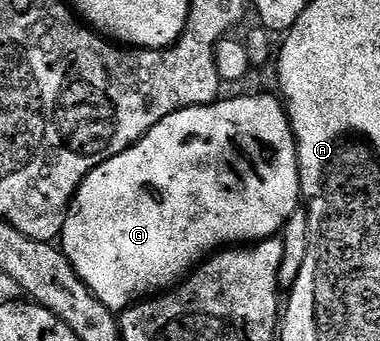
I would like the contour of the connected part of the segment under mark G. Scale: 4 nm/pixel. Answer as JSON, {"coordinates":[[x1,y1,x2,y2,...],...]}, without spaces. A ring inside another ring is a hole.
{"coordinates":[[233,96,230,100,221,98,212,104,179,110,163,118,163,122,155,125,143,139,131,145,126,152,100,164,81,184,75,203,65,217,65,228,59,237,59,247,77,276,115,314,124,312,134,302,164,293,182,283,202,261,226,246,249,246,254,242,276,237,284,229,291,214,299,211,300,204,297,203,302,203,303,197,301,168,297,165,297,140,293,136,293,125,289,122,286,105,274,96]]}

